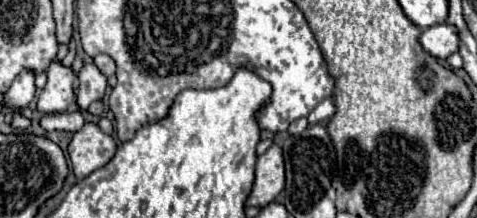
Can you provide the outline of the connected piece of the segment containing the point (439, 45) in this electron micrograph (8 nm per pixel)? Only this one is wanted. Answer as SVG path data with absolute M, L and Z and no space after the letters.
M437 24L437 26L425 28L419 42L431 56L445 60L451 54L459 52L461 40L459 40L459 32L457 32L457 28L453 28L453 24Z

